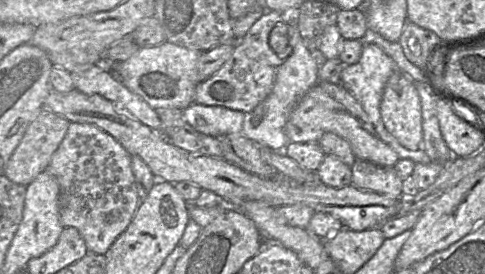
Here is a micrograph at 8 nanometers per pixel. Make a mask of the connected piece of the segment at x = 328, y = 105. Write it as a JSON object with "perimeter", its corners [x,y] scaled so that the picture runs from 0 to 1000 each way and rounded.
{"perimeter":[[[652,307],[629,339],[600,409],[588,456],[588,485],[596,518],[656,522],[664,493],[674,482],[689,485],[715,511],[736,580],[788,609],[810,609],[825,580],[823,566],[798,522],[777,493],[763,489],[748,471],[703,376],[680,354],[660,310]]]}

